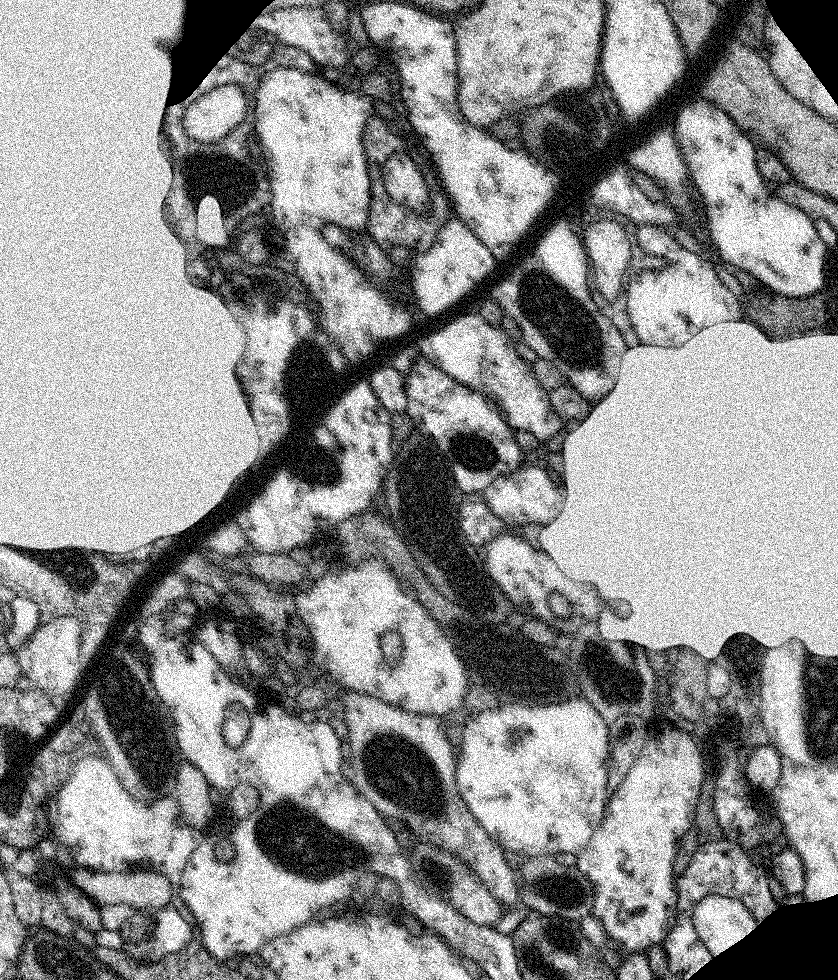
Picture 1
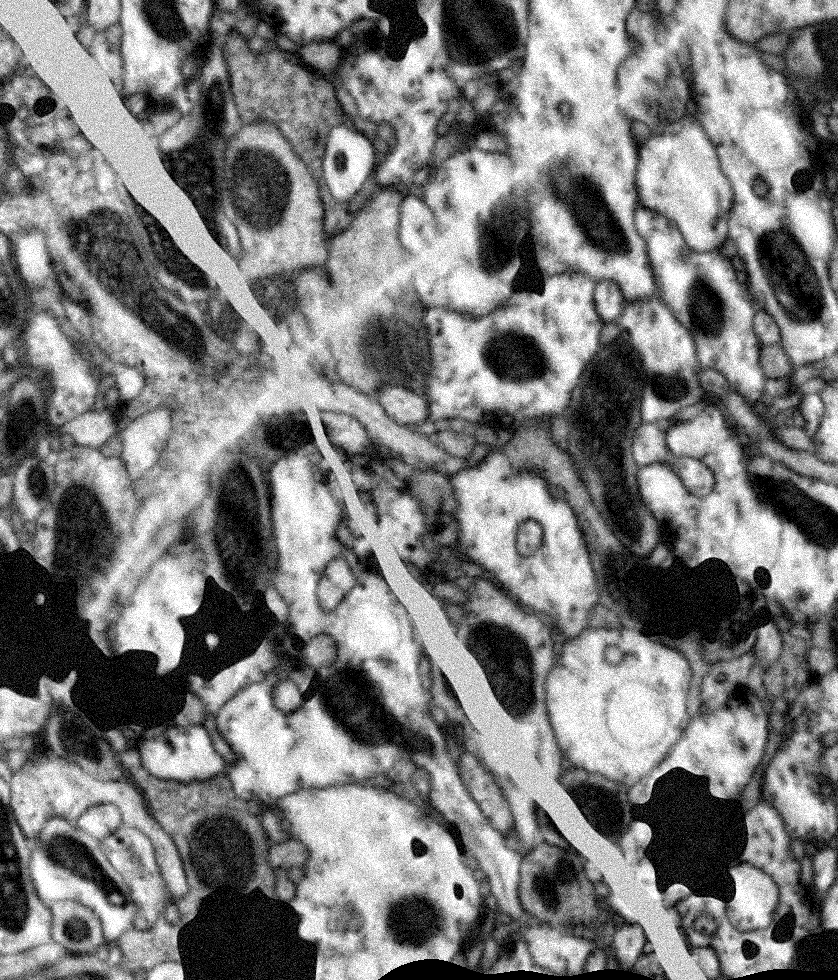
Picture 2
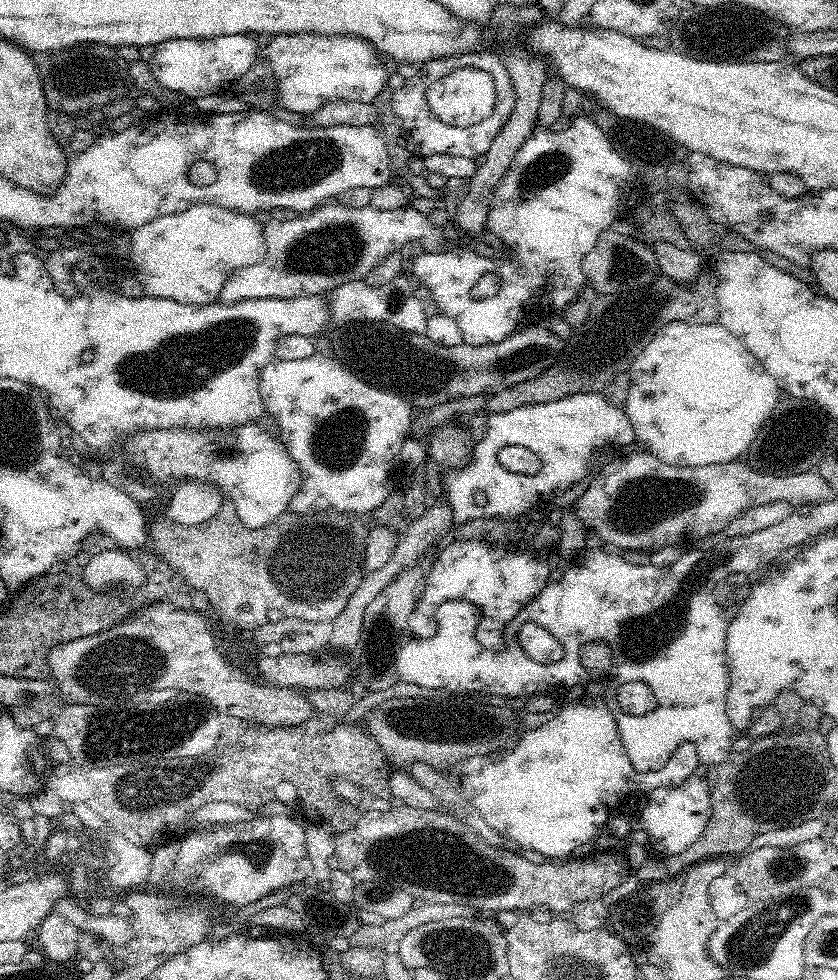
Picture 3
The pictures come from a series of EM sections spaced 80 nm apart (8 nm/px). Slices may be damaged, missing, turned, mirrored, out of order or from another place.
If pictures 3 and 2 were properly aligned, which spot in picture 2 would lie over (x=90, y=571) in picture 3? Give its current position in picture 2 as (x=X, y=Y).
(x=348, y=139)

